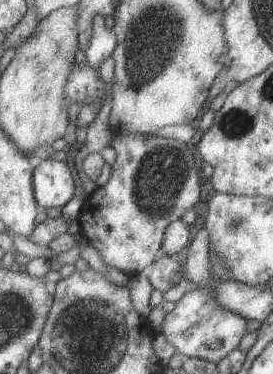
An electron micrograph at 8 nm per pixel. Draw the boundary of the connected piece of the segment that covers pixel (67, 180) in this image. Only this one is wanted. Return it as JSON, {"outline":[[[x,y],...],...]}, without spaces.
{"outline":[[[53,158],[36,162],[34,191],[38,205],[47,207],[64,207],[76,193],[76,181],[66,162],[56,161]]]}

